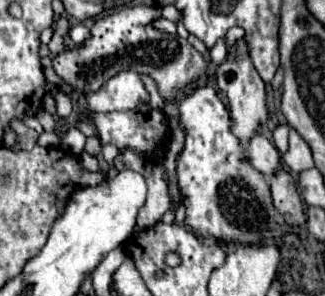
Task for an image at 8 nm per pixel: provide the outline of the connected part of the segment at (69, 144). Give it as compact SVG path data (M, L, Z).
M71 128L67 131L67 135L61 139L61 149L67 151L67 153L73 153L73 155L79 155L85 147L85 135L77 129Z

